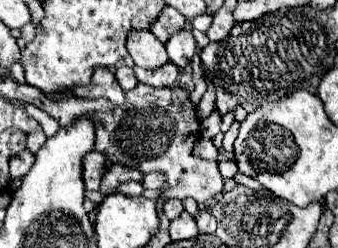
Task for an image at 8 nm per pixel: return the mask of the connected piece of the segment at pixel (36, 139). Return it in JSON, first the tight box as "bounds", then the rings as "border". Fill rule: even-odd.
{"bounds":[26,127,46,153],"border":[[[36,127],[34,131],[28,133],[28,143],[26,143],[26,147],[28,147],[32,153],[36,153],[36,151],[44,145],[44,141],[46,141],[46,135],[44,135],[42,127]]]}

